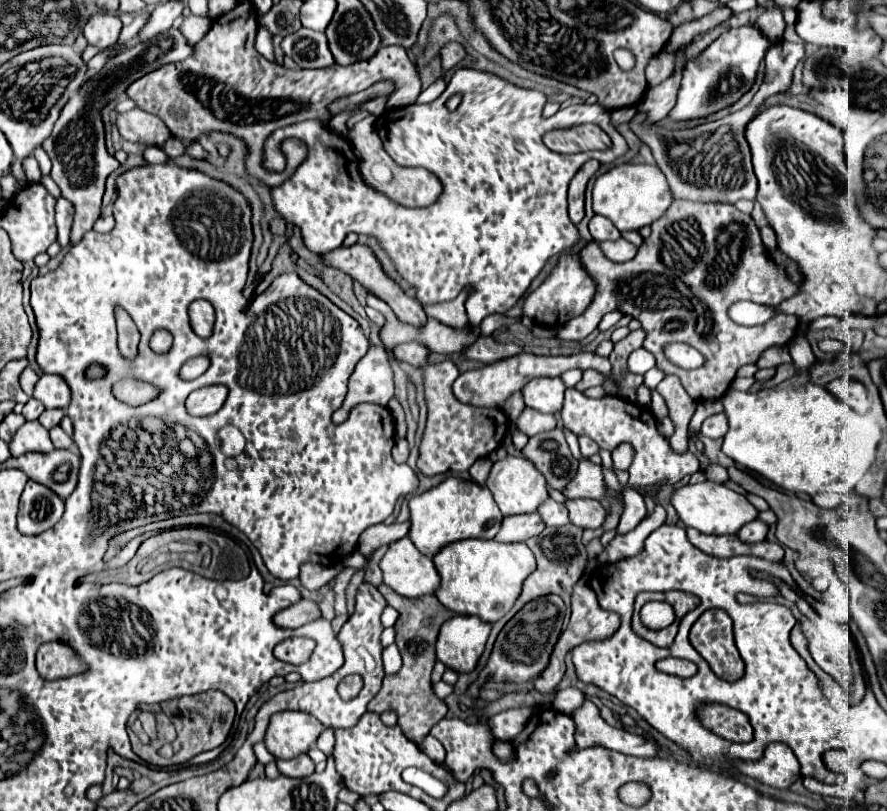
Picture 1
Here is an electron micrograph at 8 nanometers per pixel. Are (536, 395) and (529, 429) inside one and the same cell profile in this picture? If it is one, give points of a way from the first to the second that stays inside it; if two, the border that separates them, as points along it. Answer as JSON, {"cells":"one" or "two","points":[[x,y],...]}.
{"cells":"two","points":[[526,407],[530,407],[531,409],[535,409],[535,411],[540,411],[544,414],[554,414]]}

